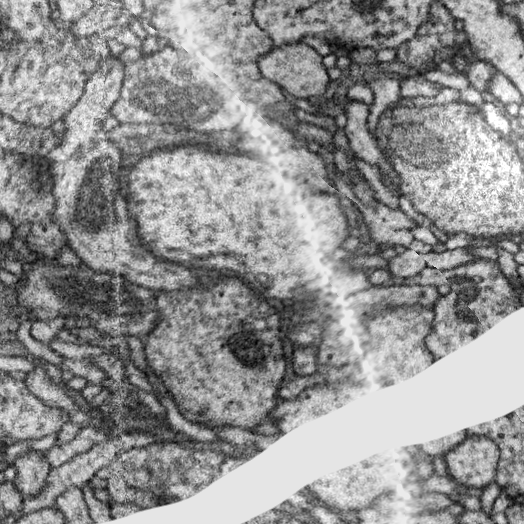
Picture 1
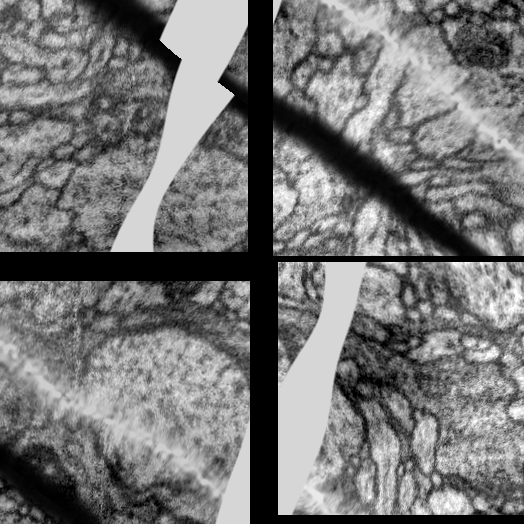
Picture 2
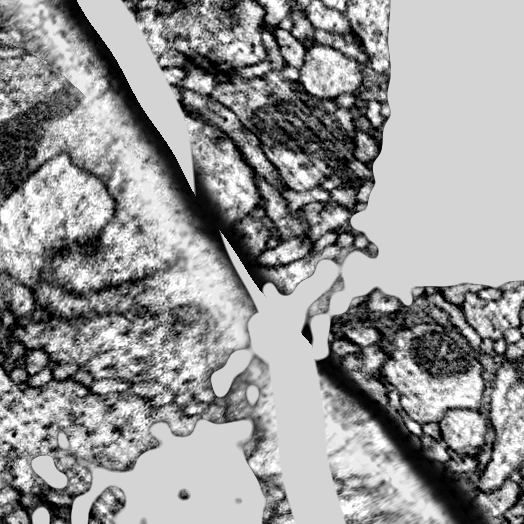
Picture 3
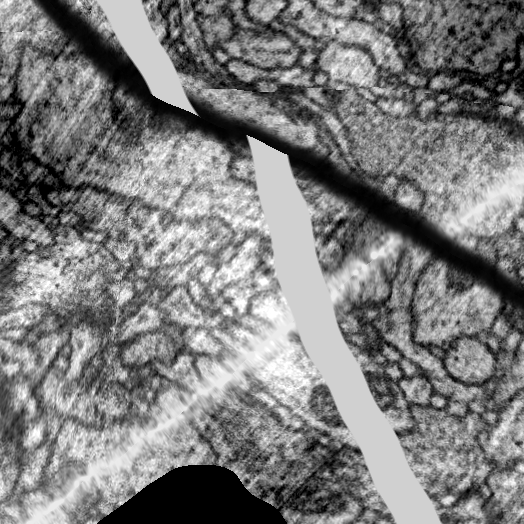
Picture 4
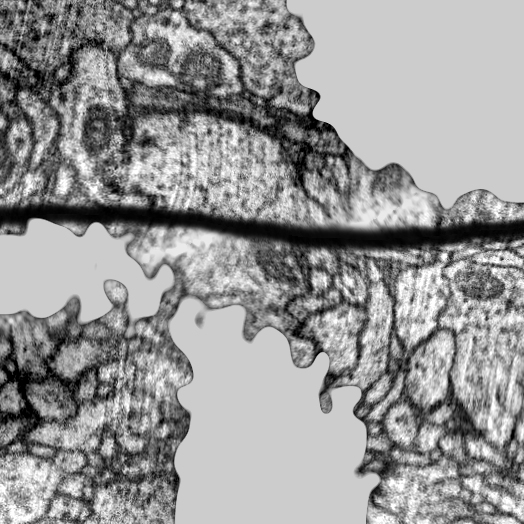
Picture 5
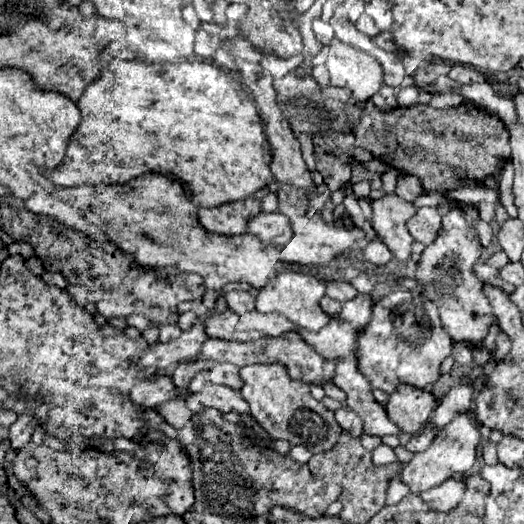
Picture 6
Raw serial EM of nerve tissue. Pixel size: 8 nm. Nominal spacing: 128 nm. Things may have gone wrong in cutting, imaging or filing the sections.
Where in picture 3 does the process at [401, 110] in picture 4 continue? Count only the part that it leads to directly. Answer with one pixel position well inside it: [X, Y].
[369, 151]

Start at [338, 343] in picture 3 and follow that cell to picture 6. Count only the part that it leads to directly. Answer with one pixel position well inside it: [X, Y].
[330, 306]

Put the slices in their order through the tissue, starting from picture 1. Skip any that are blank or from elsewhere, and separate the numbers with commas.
1, 5, 2, 4, 6, 3

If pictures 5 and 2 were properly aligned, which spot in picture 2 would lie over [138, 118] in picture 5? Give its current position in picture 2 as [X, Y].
[99, 352]

